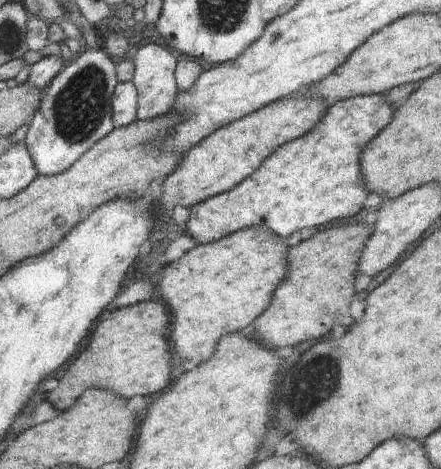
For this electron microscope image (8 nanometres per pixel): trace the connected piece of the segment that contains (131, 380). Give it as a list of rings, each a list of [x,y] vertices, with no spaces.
[[[149,300],[129,306],[129,308],[116,309],[105,316],[105,320],[98,320],[91,332],[83,350],[79,352],[70,363],[65,375],[59,382],[59,386],[51,392],[39,396],[49,402],[56,411],[67,411],[76,404],[80,395],[87,389],[98,389],[112,393],[116,398],[123,401],[133,398],[133,396],[149,396],[165,390],[171,386],[171,360],[174,360],[175,352],[171,348],[170,332],[172,330],[172,319],[168,309],[162,300]]]

